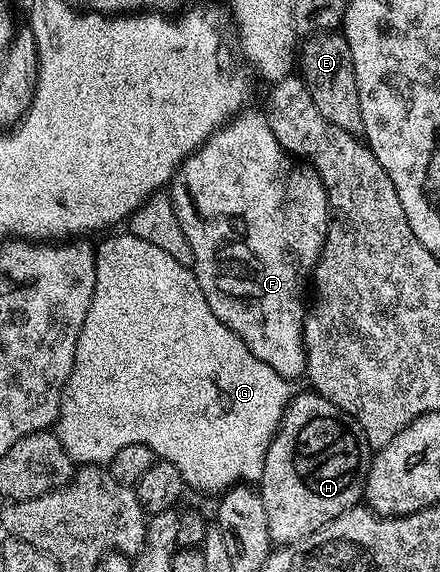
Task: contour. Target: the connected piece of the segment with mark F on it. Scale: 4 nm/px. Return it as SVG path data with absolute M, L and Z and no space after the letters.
M253 107L246 108L237 114L232 121L224 124L210 135L201 147L190 153L186 157L177 172L173 174L171 182L171 200L175 215L178 217L179 225L183 229L183 234L187 237L187 242L194 252L194 263L191 270L197 277L199 287L202 288L203 295L206 296L207 303L211 311L222 321L267 367L279 371L279 375L296 379L304 378L305 372L305 314L307 312L307 286L311 281L311 274L317 265L317 260L321 254L321 248L325 242L325 236L329 230L329 218L331 210L327 191L323 187L321 177L313 170L312 165L302 163L298 158L290 155L289 152L275 139L275 131L271 131L269 118L264 112L256 113Z

